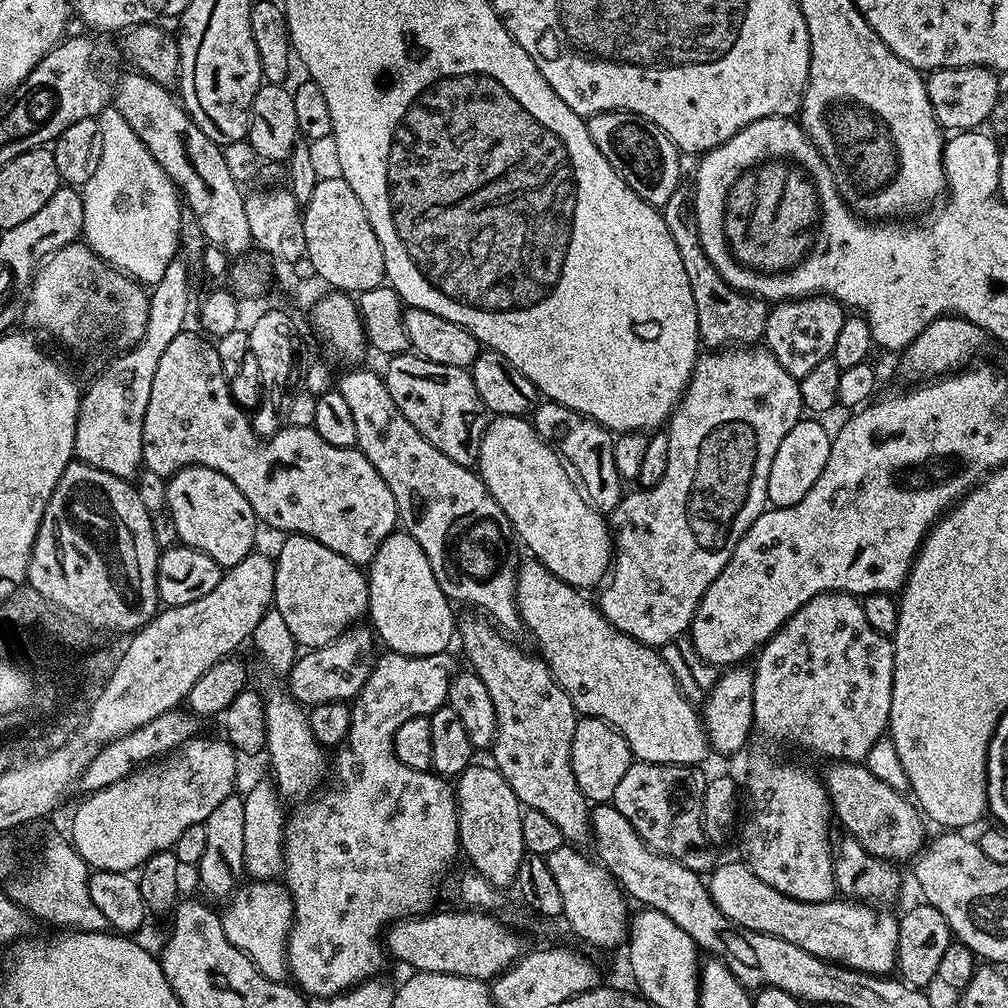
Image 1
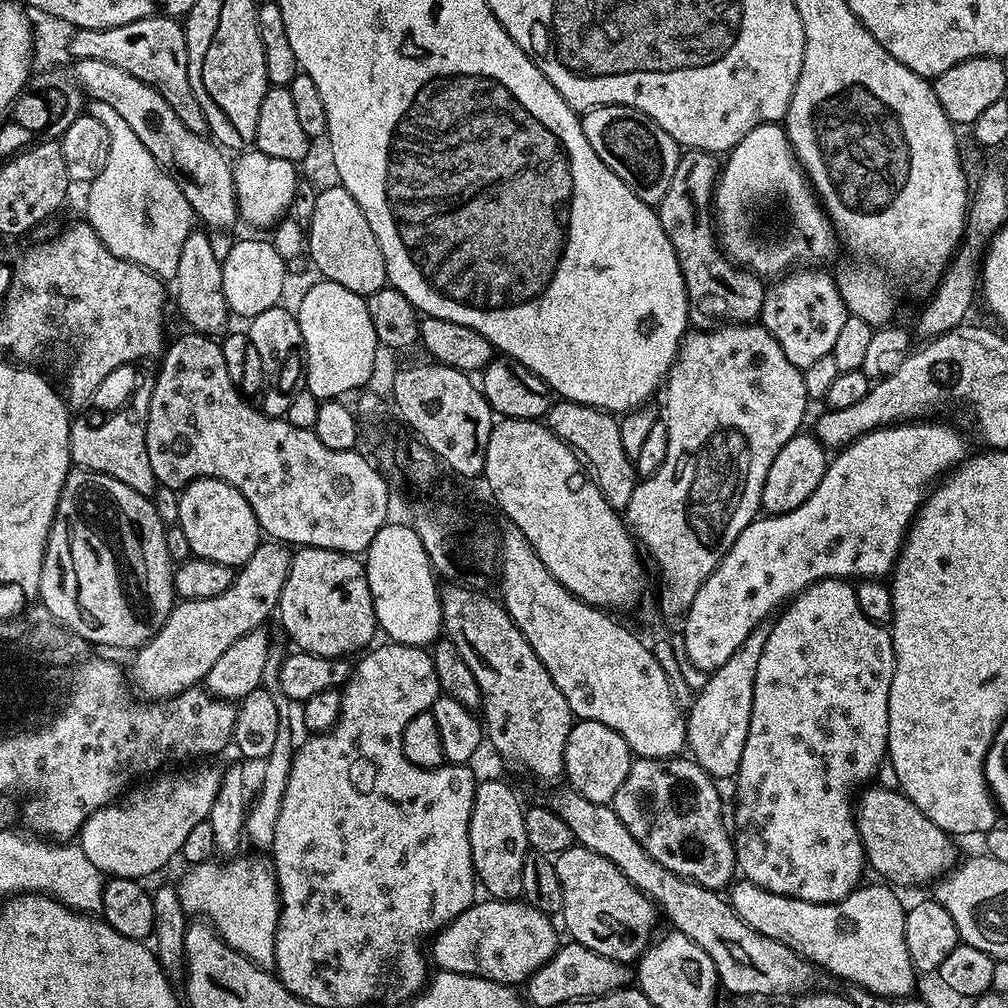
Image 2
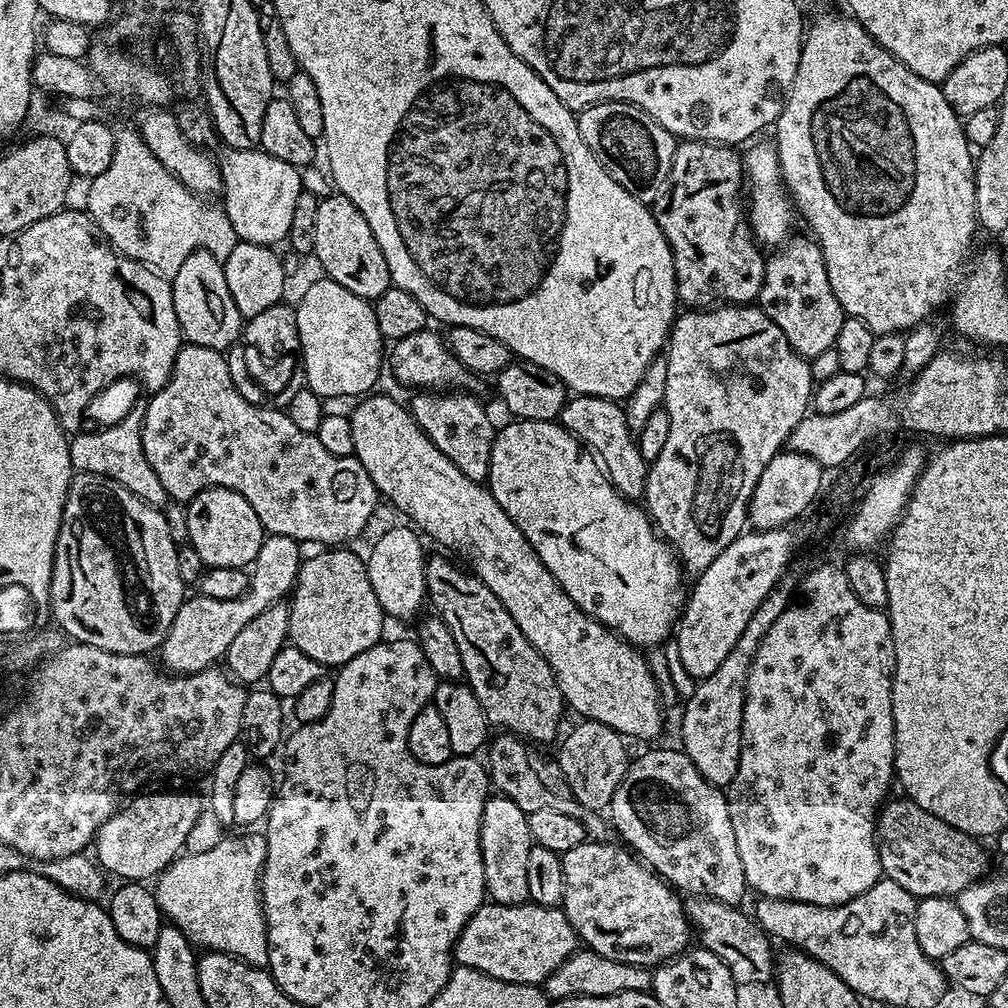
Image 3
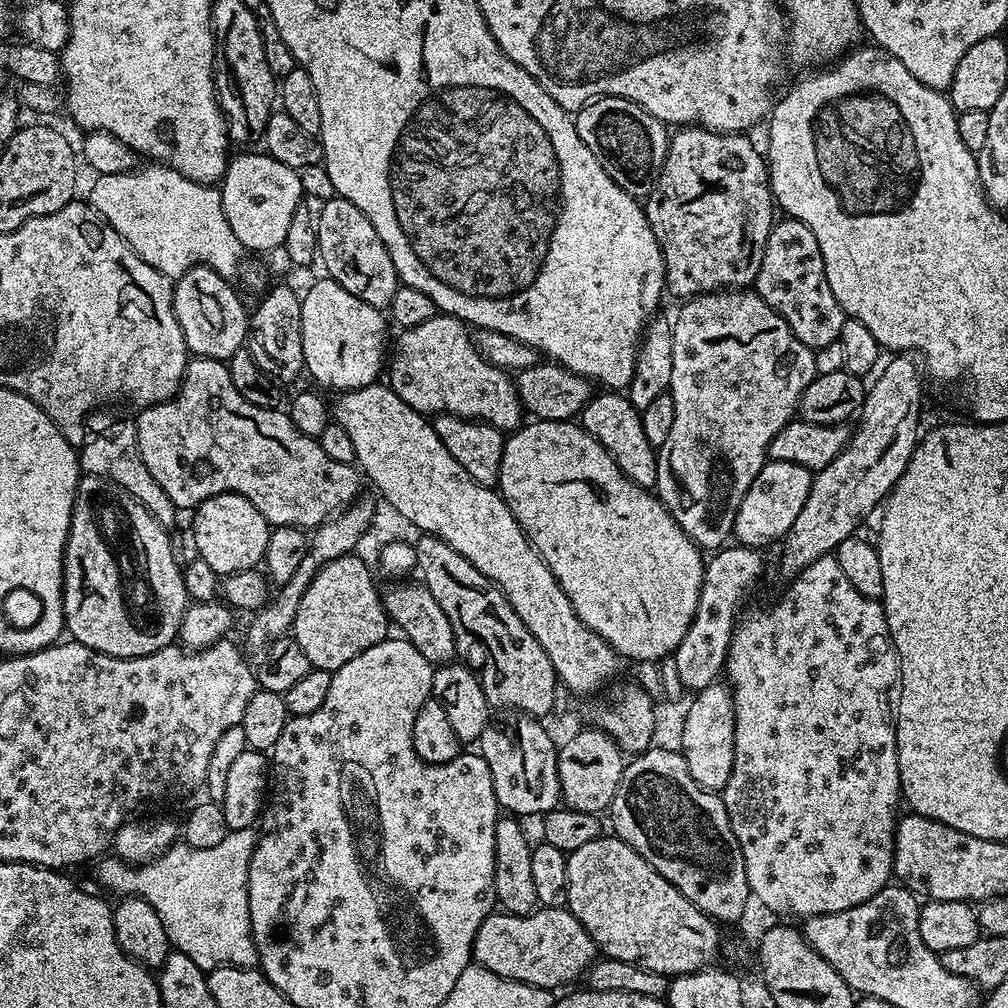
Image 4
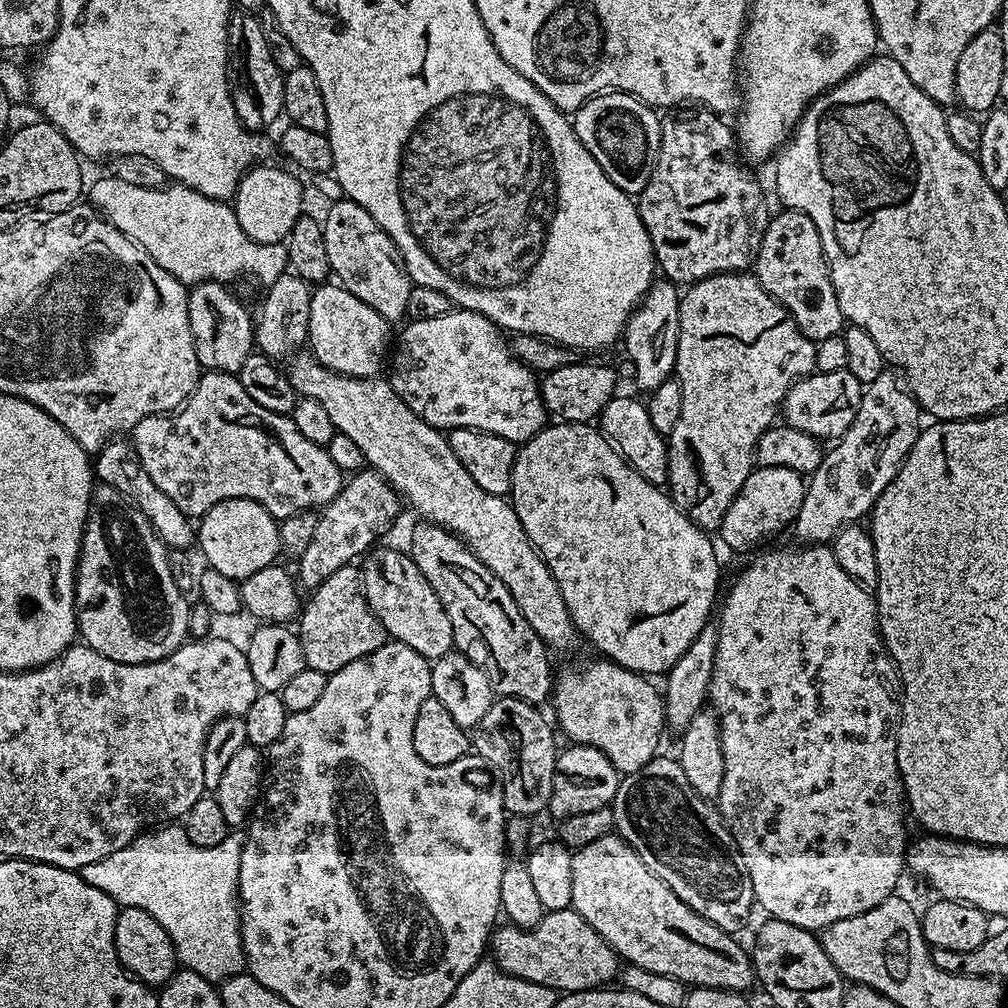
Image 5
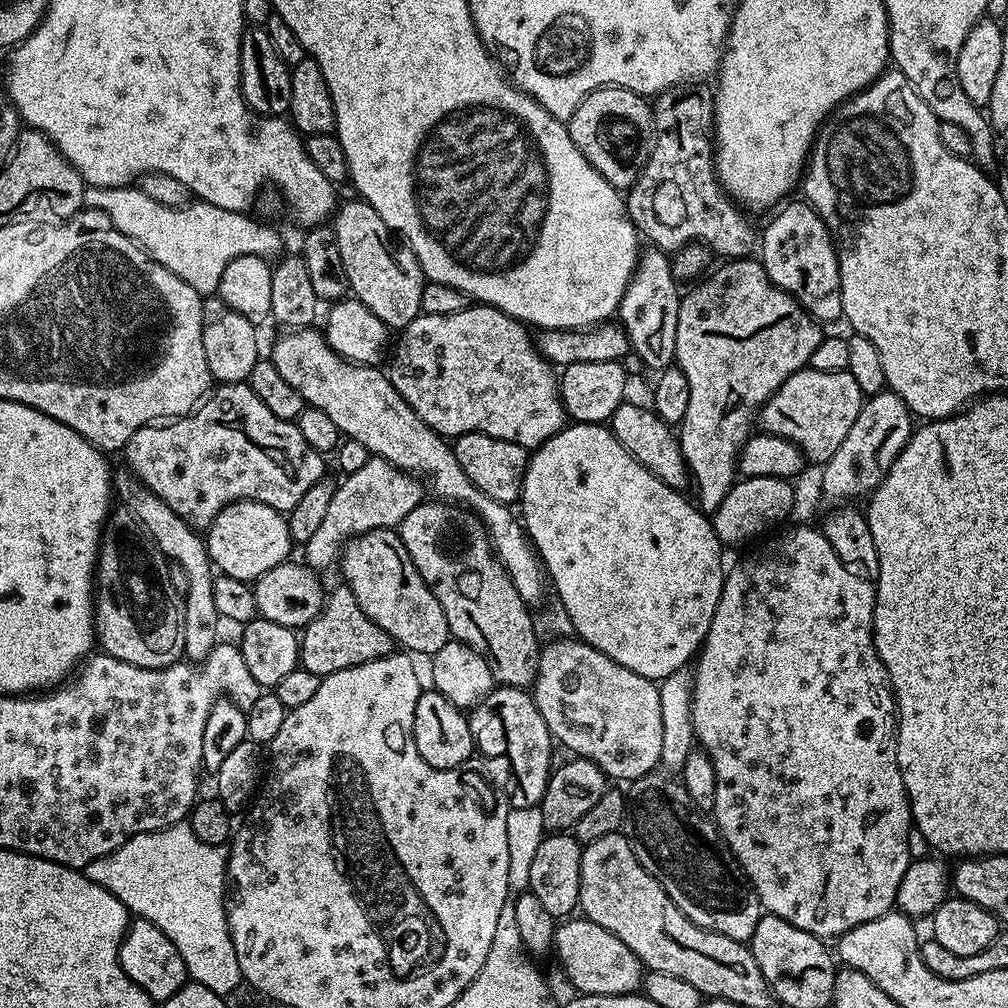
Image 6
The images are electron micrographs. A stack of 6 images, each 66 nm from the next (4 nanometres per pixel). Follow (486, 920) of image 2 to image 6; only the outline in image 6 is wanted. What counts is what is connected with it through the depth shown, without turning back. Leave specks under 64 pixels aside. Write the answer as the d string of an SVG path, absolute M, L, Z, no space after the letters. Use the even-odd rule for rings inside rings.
M568 918L556 929L554 953L564 976L576 987L577 993L586 996L627 996L641 987L645 967L640 959L610 930L598 926L587 918Z

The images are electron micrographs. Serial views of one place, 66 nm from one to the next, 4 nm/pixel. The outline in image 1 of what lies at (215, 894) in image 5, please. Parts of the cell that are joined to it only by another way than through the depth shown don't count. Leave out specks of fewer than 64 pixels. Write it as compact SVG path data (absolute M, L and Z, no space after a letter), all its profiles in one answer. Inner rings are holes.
M280 882L247 883L241 883L232 893L227 901L228 909L223 909L220 925L222 930L226 930L228 941L238 946L238 950L242 950L242 954L246 954L250 962L254 962L254 966L262 975L271 980L283 981L288 976L288 932L292 928L292 895Z

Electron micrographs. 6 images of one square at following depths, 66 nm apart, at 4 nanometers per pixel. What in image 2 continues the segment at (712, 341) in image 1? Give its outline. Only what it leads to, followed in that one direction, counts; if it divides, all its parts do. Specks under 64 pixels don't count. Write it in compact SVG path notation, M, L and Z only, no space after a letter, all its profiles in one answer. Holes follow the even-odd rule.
M695 150L685 151L683 155L681 155L678 166L674 170L674 178L670 178L670 190L666 190L666 194L660 199L658 205L658 219L662 222L664 236L670 238L670 242L672 243L672 254L680 267L681 281L686 286L689 321L700 330L711 330L717 326L723 326L725 324L751 324L759 321L762 302L764 301L764 289L766 287L765 281L757 276L755 272L747 268L739 267L733 264L731 260L727 259L718 243L718 232L714 227L714 193L716 190L716 178L720 174L721 165L718 163L718 160L716 164L716 160L717 157L711 152L697 152Z

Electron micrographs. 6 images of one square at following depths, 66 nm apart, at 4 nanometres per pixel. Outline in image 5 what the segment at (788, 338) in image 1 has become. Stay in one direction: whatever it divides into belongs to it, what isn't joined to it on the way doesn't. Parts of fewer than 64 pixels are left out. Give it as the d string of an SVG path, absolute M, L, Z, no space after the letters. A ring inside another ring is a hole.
M780 210L777 216L775 213L769 219L754 274L762 290L766 290L766 294L770 294L791 314L798 330L802 330L806 338L819 342L843 333L846 321L834 294L834 282L822 250L822 238L818 238L818 226L814 226L806 214Z

